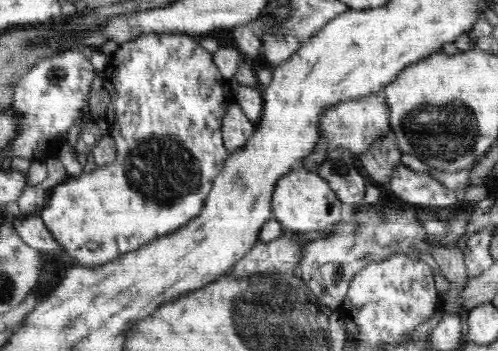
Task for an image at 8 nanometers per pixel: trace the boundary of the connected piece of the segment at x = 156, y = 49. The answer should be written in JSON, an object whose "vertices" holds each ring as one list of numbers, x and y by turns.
{"vertices":[[184,33,142,34,141,37,137,37,135,40,129,40,129,42,119,45,119,49,103,71,102,78,105,81,109,95,111,95,111,103,103,116,108,123,109,135,116,142,116,160,111,165,97,167,93,172,68,176,63,183,51,189,45,206,39,211,39,216,51,233,51,236,58,242,60,248,72,258,73,266,79,267,107,264,107,262,121,254,136,251,138,248,151,243,152,240,159,239,160,236,171,234,184,227,201,212,205,199,212,189,213,181,219,176,219,173,224,168,225,161,231,154,224,147,221,127,222,118,225,116,229,106,235,101,235,95,230,88,230,79,225,78,221,71,217,69,217,66,213,63,212,54,203,48,199,40,195,40,195,38,191,38,190,35,185,35]]}

